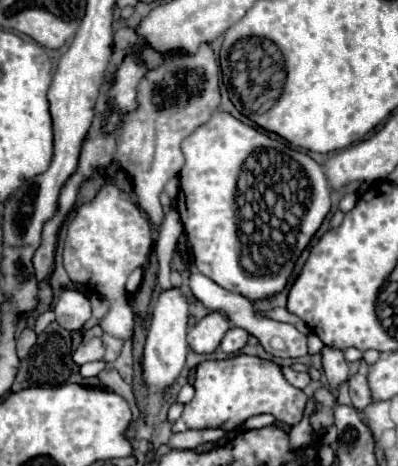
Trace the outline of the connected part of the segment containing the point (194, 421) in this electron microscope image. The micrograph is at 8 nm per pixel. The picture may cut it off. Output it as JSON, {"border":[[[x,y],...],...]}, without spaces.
{"border":[[[237,355],[225,361],[205,361],[197,367],[195,375],[195,397],[191,403],[185,405],[183,415],[173,423],[173,431],[187,431],[187,429],[225,429],[235,431],[241,423],[245,423],[253,415],[269,413],[277,421],[293,427],[301,421],[307,395],[293,387],[285,377],[277,363],[251,357],[251,355]]]}

